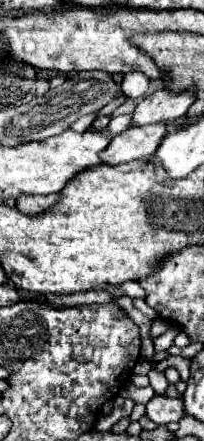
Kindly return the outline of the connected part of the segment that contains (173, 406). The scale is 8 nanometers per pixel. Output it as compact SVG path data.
M154 395L146 403L146 415L156 423L156 425L166 425L172 421L178 421L184 413L184 403L180 399L172 399L166 395Z

